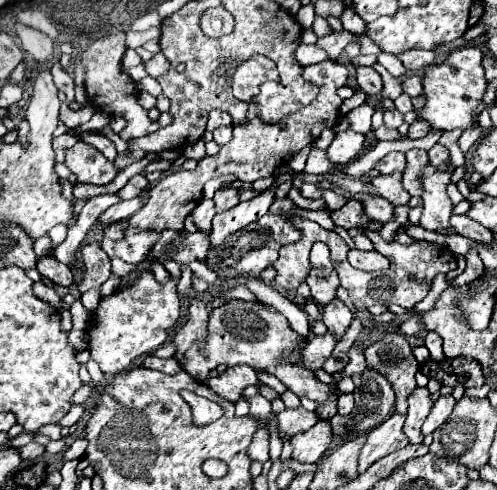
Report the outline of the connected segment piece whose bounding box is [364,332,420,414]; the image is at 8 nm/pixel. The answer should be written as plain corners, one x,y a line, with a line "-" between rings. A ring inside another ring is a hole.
386,332
382,338
374,340
364,348
368,368
384,374
396,392
396,410
406,414
406,398
416,388
414,374
418,372
418,362
412,354
412,346
402,332

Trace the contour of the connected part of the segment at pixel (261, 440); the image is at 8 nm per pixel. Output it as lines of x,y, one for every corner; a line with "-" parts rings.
262,424
254,434
254,442
248,448
248,454
252,454
252,460
258,460
262,464
270,460
270,454
268,454
268,430

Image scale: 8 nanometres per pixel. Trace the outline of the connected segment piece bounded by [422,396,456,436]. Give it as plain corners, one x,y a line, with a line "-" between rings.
440,396
440,398
434,402
428,418
426,418
424,424
422,424
422,434
428,436
428,434
432,434
438,426
442,426
442,424
450,418
454,404
456,404
456,400
454,400
452,396

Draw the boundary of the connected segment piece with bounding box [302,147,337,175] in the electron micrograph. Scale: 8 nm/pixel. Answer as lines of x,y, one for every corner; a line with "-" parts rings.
313,147
302,173
320,175
334,171
336,168
336,165
329,161
324,150

